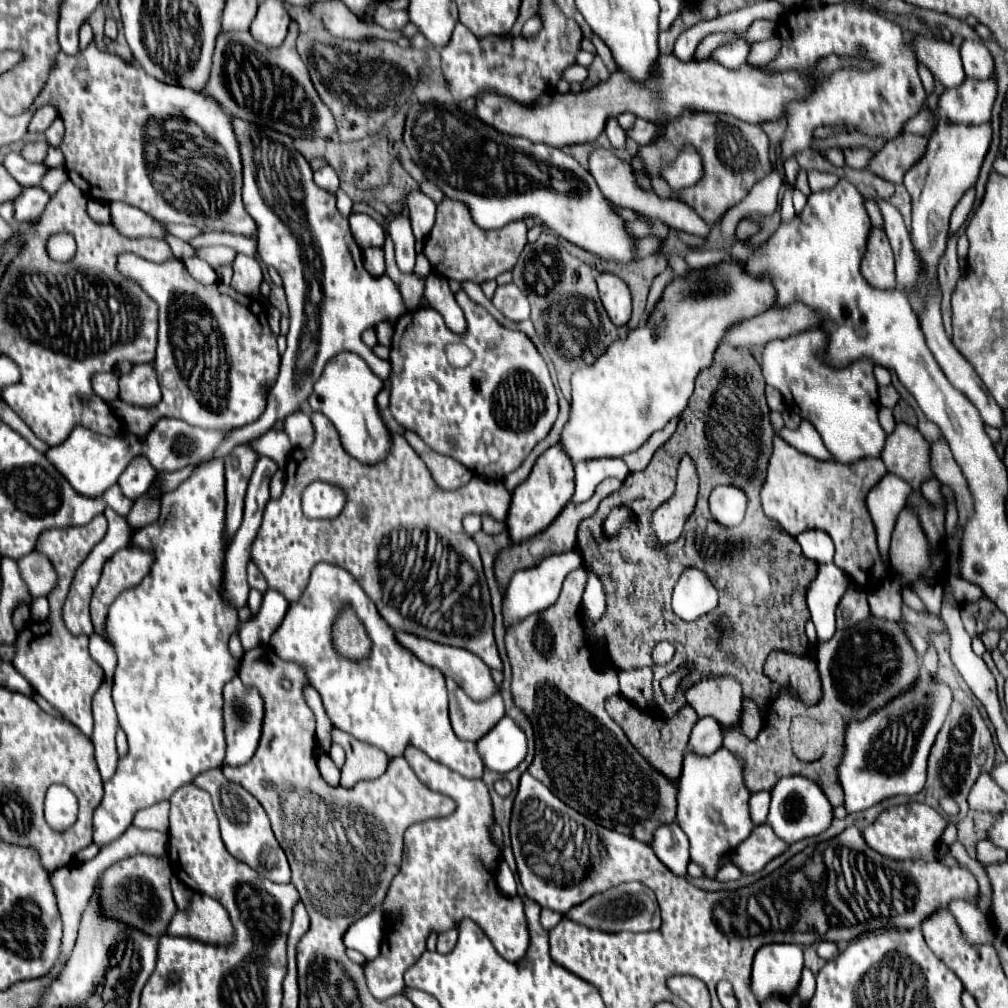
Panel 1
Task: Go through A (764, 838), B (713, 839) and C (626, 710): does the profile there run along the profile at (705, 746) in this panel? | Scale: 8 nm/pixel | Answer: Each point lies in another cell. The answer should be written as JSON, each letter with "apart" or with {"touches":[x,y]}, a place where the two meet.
{"A":"apart","B":{"touches":[704,754]},"C":{"touches":[691,732]}}

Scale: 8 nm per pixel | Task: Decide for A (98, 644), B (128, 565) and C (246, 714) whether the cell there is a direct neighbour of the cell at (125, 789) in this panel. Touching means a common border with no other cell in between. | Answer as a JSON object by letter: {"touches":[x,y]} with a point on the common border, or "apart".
{"A":{"touches":[116,658]},"B":{"touches":[131,586]},"C":{"touches":[223,719]}}

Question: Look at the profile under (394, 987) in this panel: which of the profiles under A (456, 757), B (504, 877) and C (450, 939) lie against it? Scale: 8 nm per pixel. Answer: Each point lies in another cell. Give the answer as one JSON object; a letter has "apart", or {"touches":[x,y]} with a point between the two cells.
{"A":{"touches":[439,763]},"B":{"touches":[498,888]},"C":{"touches":[447,930]}}

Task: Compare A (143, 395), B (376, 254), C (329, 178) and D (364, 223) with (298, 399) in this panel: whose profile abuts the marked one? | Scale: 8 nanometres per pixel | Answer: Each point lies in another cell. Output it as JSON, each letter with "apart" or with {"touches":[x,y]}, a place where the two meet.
{"A":"apart","B":{"touches":[366,269]},"C":{"touches":[319,186]},"D":{"touches":[352,235]}}

